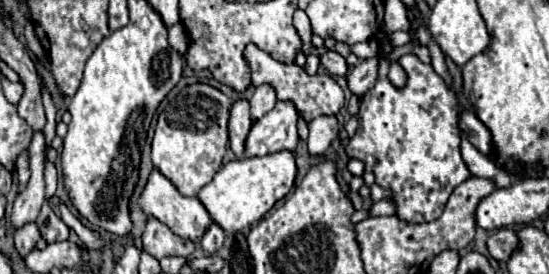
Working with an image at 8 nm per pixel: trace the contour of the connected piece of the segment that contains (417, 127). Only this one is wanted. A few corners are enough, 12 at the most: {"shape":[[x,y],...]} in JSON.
{"shape":[[414,54],[360,100],[348,158],[406,224],[472,174],[454,90]]}

